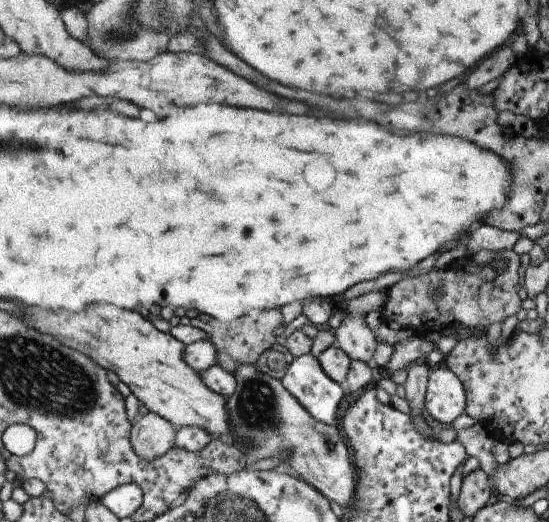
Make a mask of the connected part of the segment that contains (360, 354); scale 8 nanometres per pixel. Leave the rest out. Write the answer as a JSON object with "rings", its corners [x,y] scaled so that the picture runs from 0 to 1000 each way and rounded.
{"rings":[[[705,556],[698,559],[672,559],[654,571],[639,571],[628,586],[628,609],[607,632],[610,663],[643,693],[665,693],[679,701],[679,674],[687,667],[683,640],[665,625],[661,609],[672,598],[694,602],[698,582],[705,575]]]}

